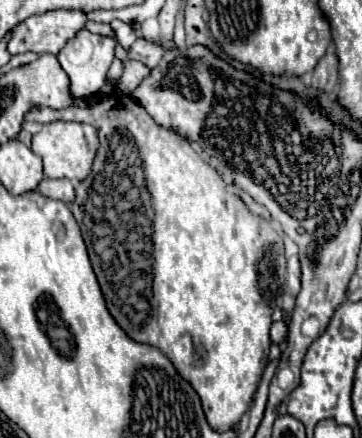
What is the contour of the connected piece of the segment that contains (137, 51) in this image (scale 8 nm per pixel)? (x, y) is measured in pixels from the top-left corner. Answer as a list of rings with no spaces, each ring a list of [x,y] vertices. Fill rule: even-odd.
[[[138,38],[128,50],[126,50],[128,58],[132,60],[140,60],[144,62],[148,68],[154,68],[156,66],[156,58],[160,58],[164,54],[164,48],[156,42],[148,42],[144,38]]]

